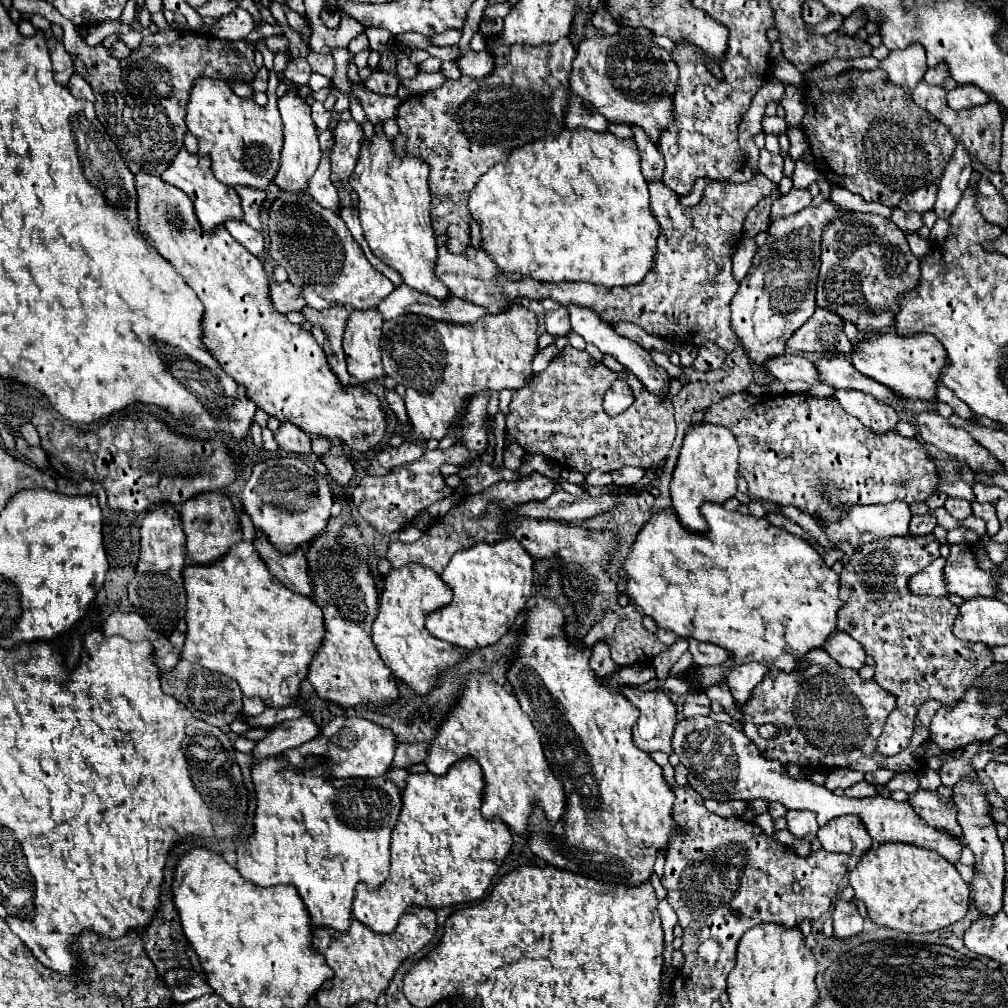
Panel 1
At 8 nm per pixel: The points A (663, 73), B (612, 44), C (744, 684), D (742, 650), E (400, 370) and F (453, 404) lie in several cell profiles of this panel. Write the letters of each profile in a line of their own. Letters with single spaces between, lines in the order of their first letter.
A B
C
D
E F

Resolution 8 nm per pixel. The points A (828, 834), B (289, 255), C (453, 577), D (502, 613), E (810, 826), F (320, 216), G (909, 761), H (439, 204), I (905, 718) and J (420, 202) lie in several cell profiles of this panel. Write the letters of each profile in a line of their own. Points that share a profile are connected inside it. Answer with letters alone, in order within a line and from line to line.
A
B F
C D
E
G
H
I
J

